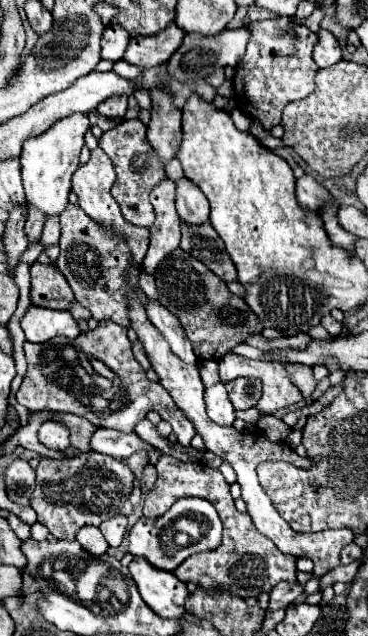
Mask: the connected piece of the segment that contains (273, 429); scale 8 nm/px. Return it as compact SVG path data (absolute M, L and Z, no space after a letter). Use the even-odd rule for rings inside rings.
M262 415L257 422L257 429L272 442L285 441L291 432L291 428L274 415Z

